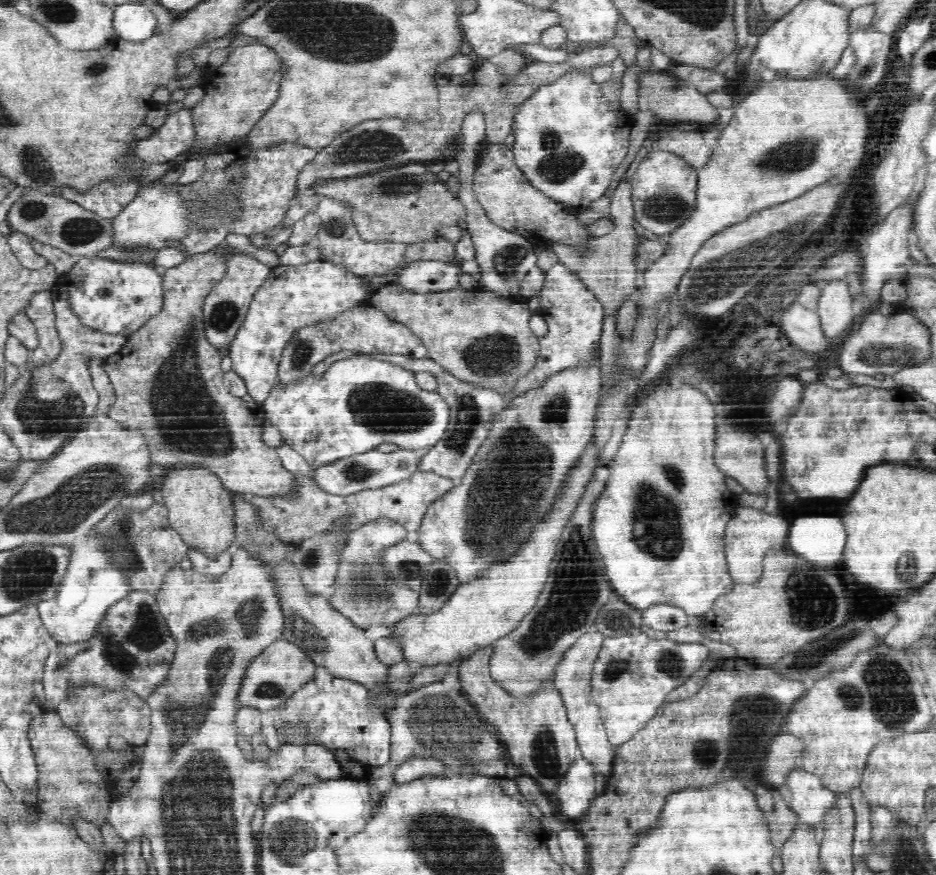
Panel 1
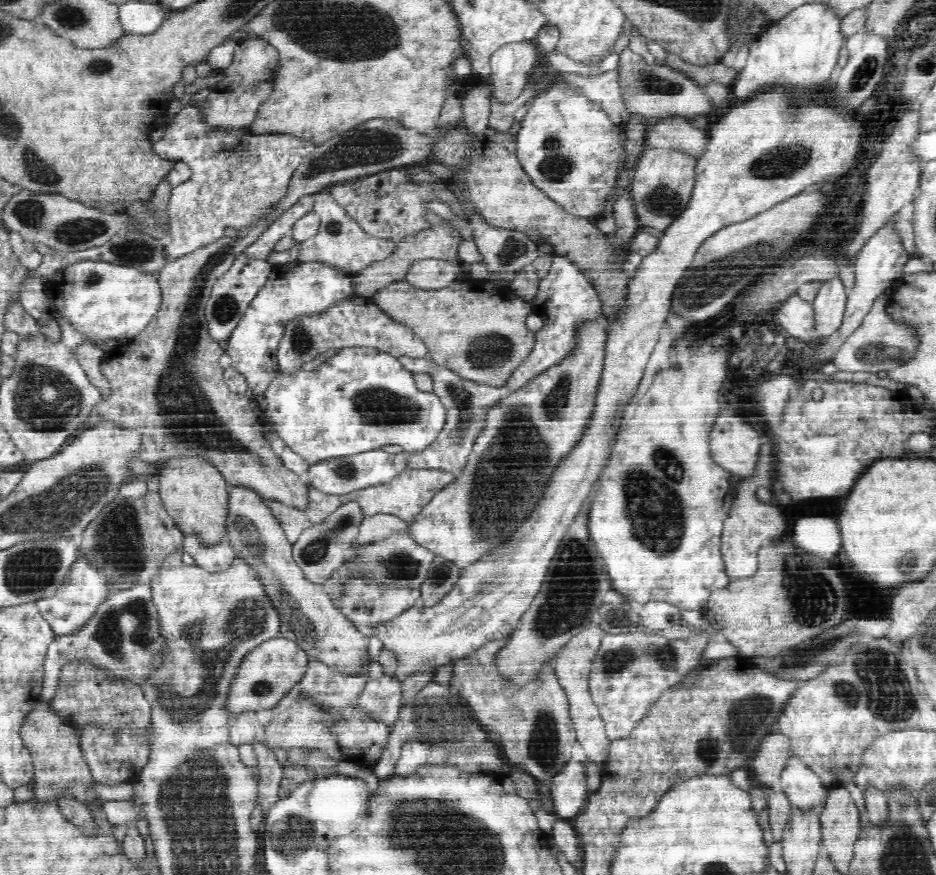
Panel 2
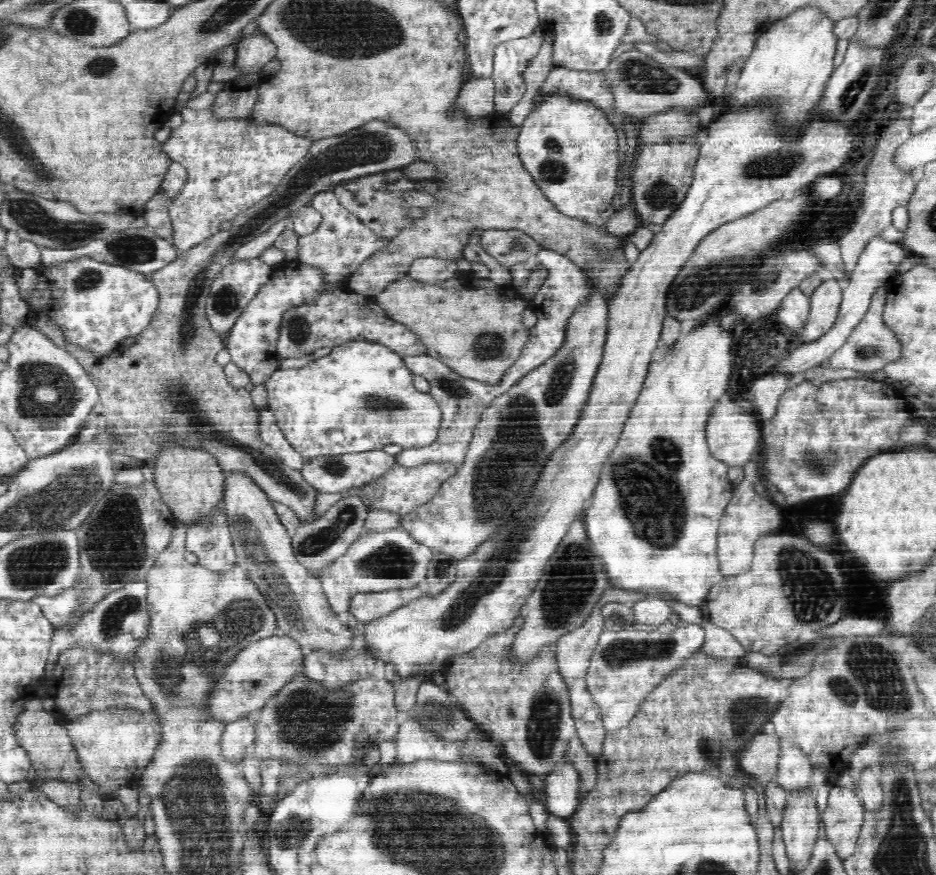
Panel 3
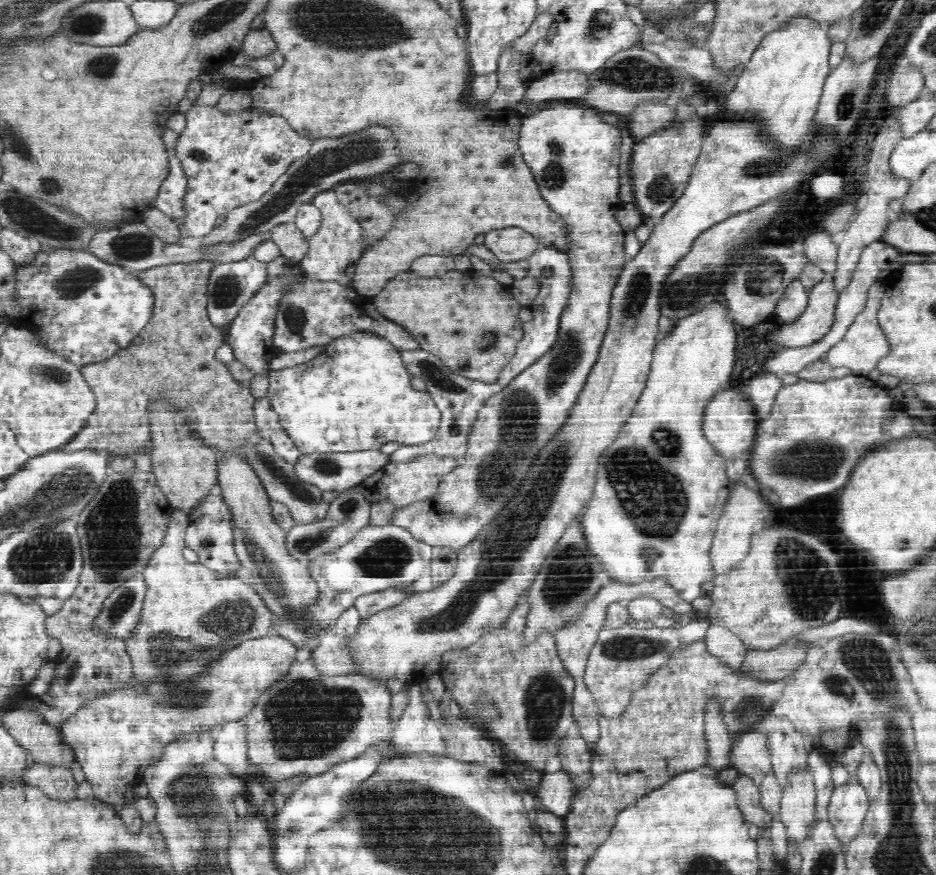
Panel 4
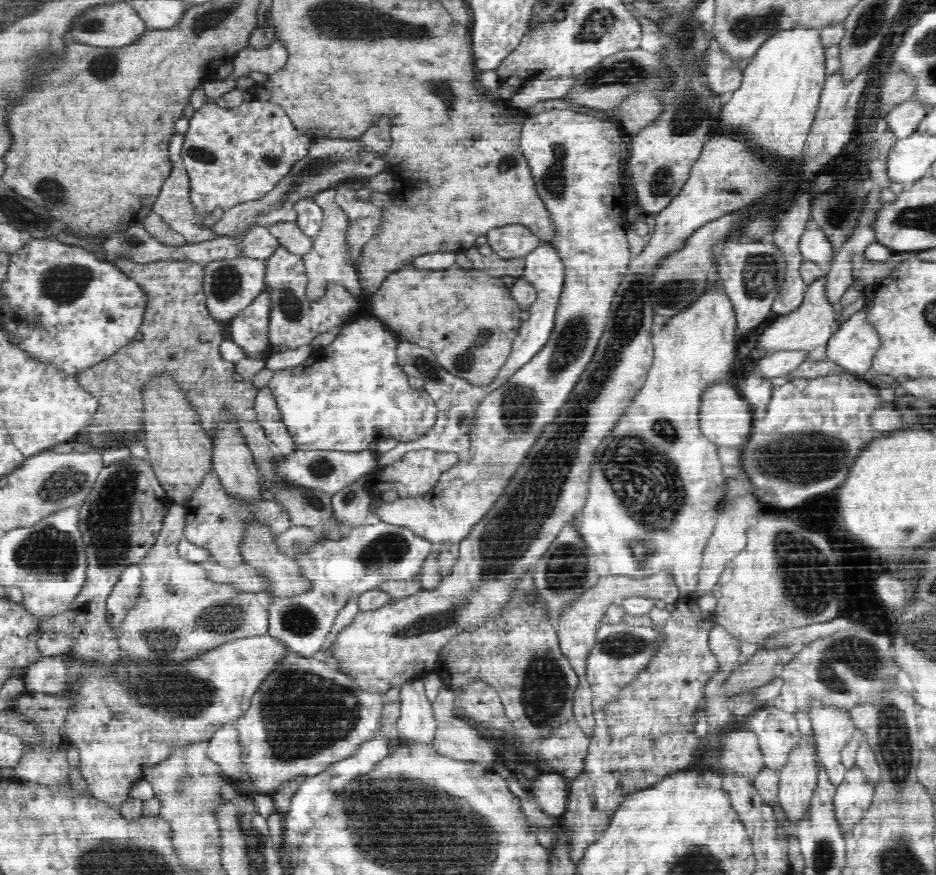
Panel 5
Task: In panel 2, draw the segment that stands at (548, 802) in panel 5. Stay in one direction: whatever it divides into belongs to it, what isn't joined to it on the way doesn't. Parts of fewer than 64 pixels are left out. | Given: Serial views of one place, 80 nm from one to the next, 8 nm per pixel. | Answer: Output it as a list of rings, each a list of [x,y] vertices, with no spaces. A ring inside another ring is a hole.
[[[570,760],[550,780],[553,814],[558,814],[558,816],[569,820],[578,816],[582,806],[586,806],[590,794],[588,794],[585,770],[586,767],[582,766],[582,762]]]

